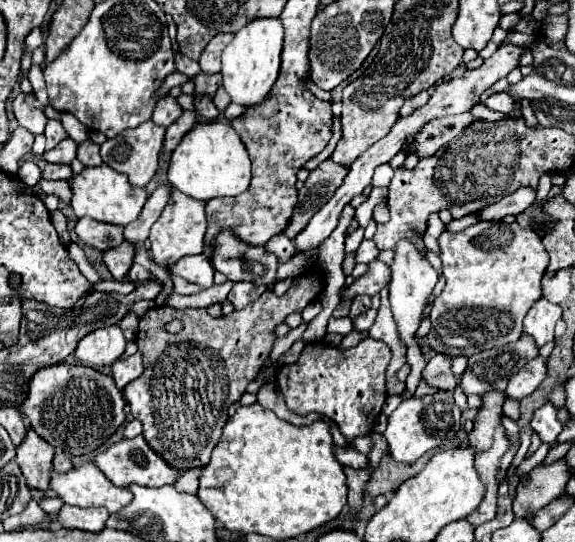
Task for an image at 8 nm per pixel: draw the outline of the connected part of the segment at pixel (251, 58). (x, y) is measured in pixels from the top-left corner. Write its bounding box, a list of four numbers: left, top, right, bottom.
[221,17,283,105]

